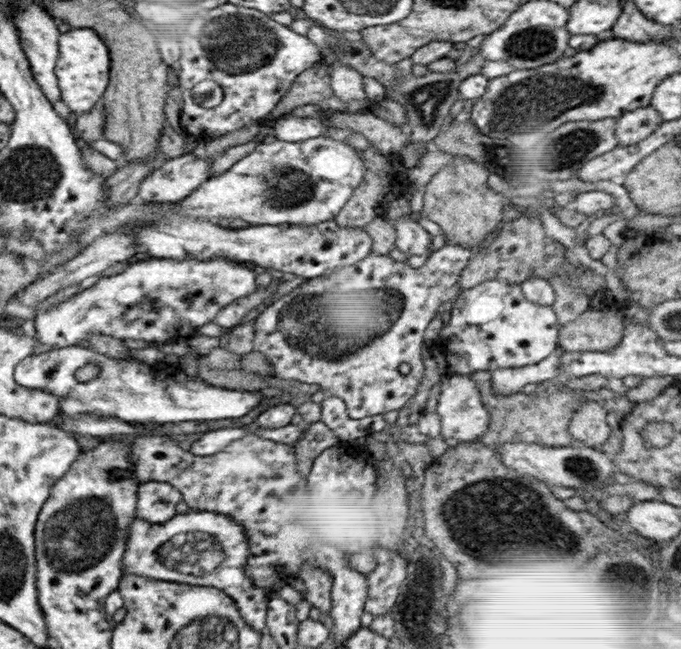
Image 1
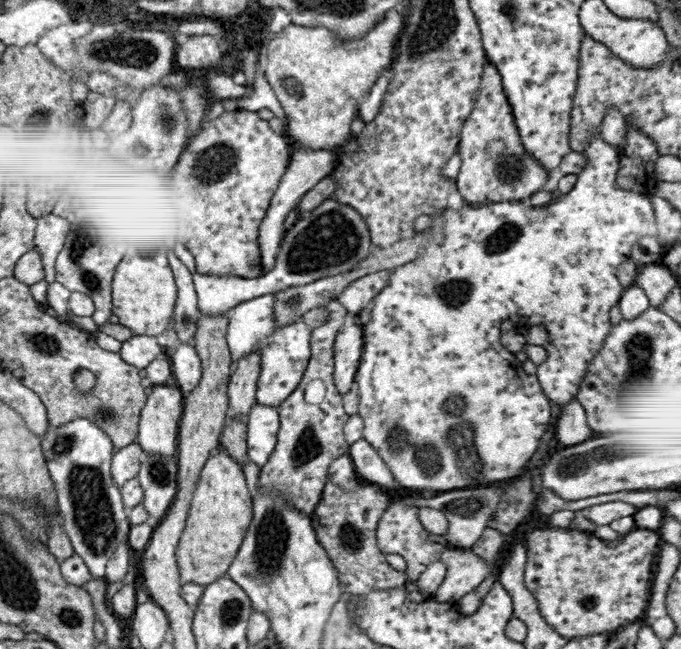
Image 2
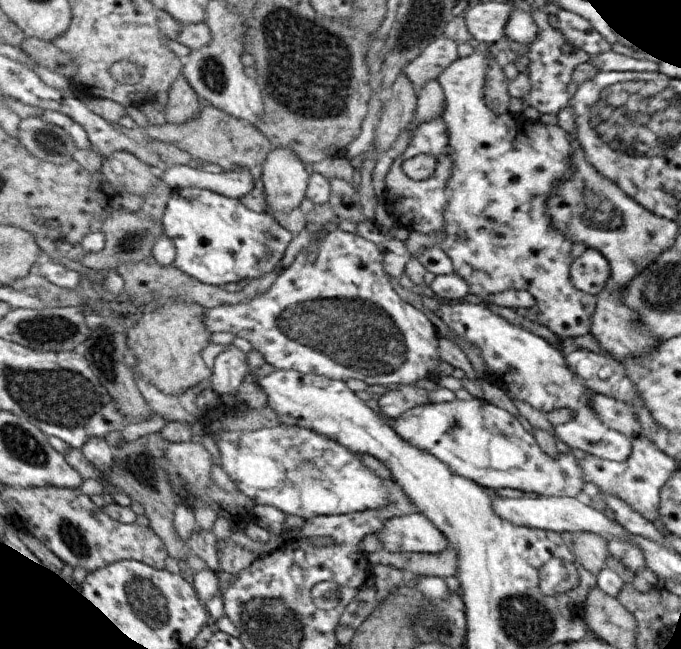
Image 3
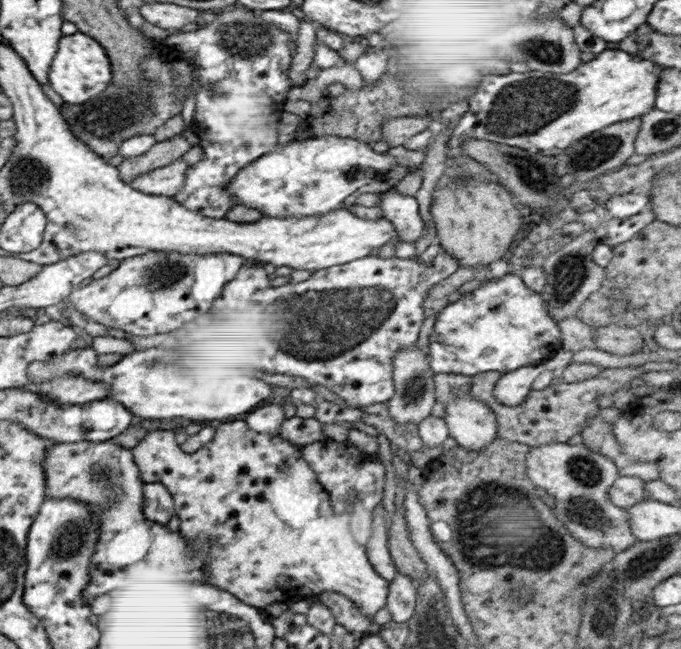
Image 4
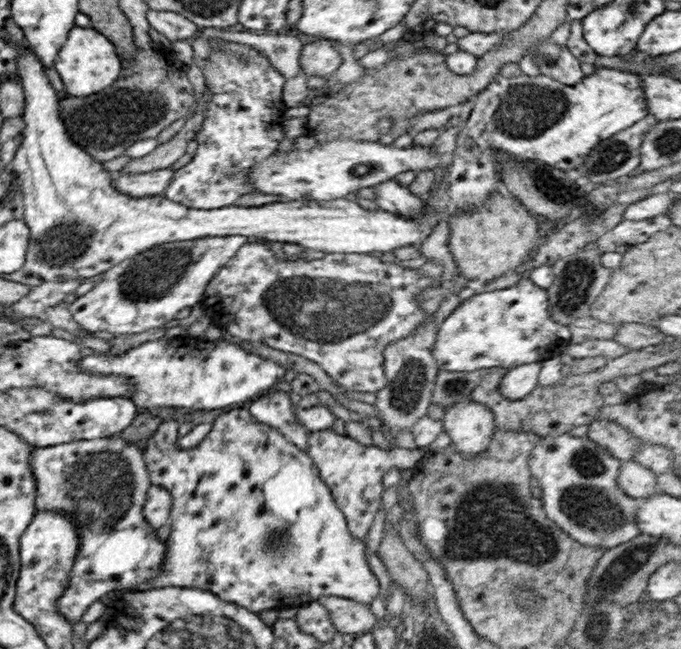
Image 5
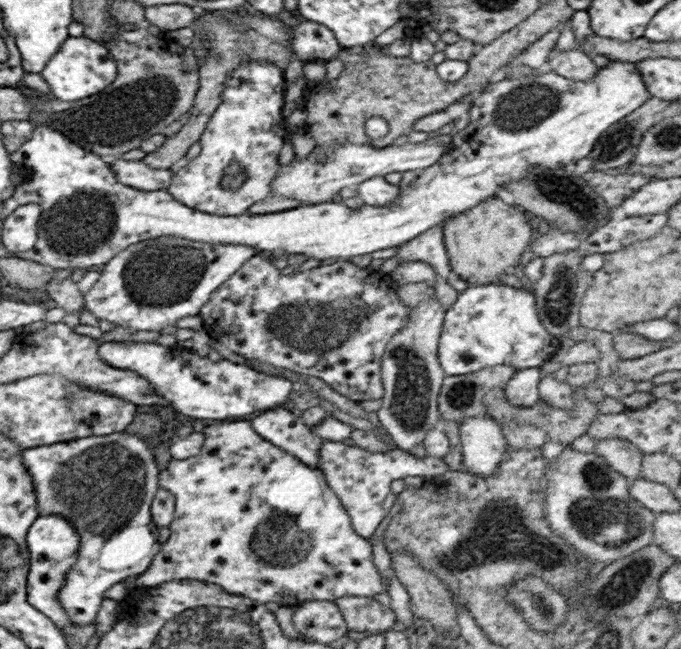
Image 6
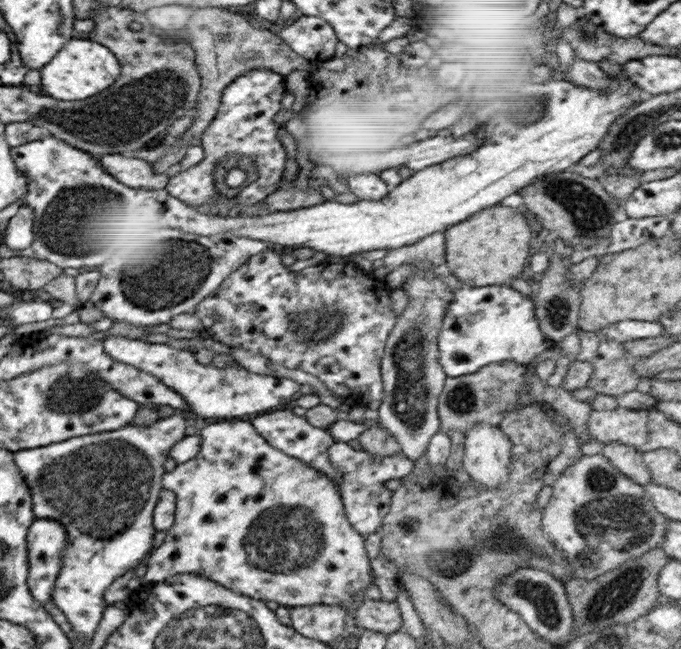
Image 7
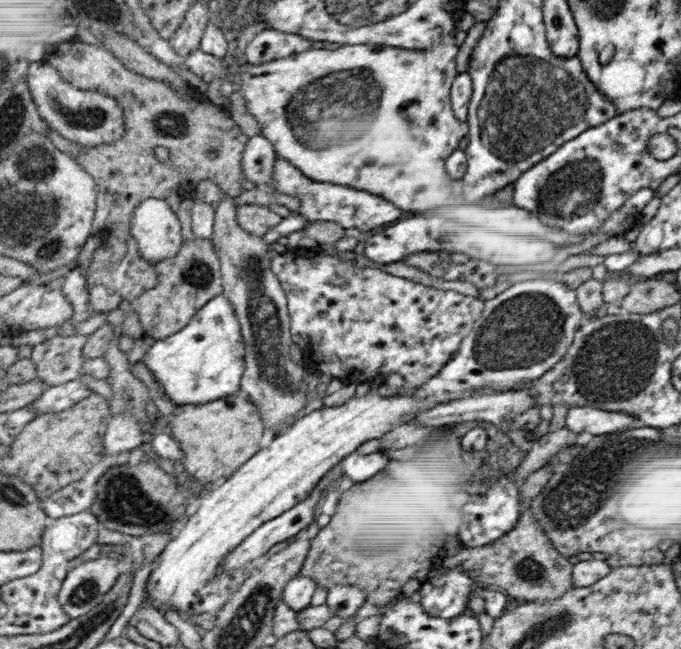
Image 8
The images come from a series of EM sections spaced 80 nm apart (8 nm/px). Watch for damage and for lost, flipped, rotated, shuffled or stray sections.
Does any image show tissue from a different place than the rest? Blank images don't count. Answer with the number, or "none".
2

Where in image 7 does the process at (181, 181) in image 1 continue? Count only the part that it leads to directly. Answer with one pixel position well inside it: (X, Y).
(135, 173)

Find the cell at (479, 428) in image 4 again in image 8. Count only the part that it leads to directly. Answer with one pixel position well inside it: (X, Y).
(155, 229)

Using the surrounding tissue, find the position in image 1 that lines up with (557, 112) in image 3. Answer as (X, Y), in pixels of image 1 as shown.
(268, 607)

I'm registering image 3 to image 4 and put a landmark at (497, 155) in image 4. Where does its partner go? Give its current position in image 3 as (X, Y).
(114, 375)

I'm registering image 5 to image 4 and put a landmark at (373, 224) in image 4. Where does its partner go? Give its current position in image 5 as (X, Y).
(381, 223)

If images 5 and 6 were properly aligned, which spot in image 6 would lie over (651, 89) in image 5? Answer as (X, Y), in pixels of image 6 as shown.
(657, 75)

